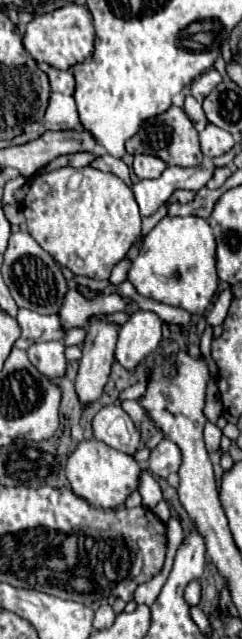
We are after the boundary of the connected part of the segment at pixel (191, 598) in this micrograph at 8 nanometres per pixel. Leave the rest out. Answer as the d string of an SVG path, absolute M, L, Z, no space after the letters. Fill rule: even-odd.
M194 579L188 583L186 591L184 591L184 599L188 605L198 605L200 599L202 599L202 587L200 587L200 581Z

